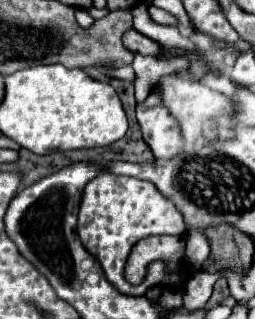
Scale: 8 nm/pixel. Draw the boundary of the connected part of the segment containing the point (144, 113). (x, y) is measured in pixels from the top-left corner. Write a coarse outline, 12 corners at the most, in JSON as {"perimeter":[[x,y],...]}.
{"perimeter":[[159,87],[137,103],[137,121],[157,159],[183,151],[179,123]]}

